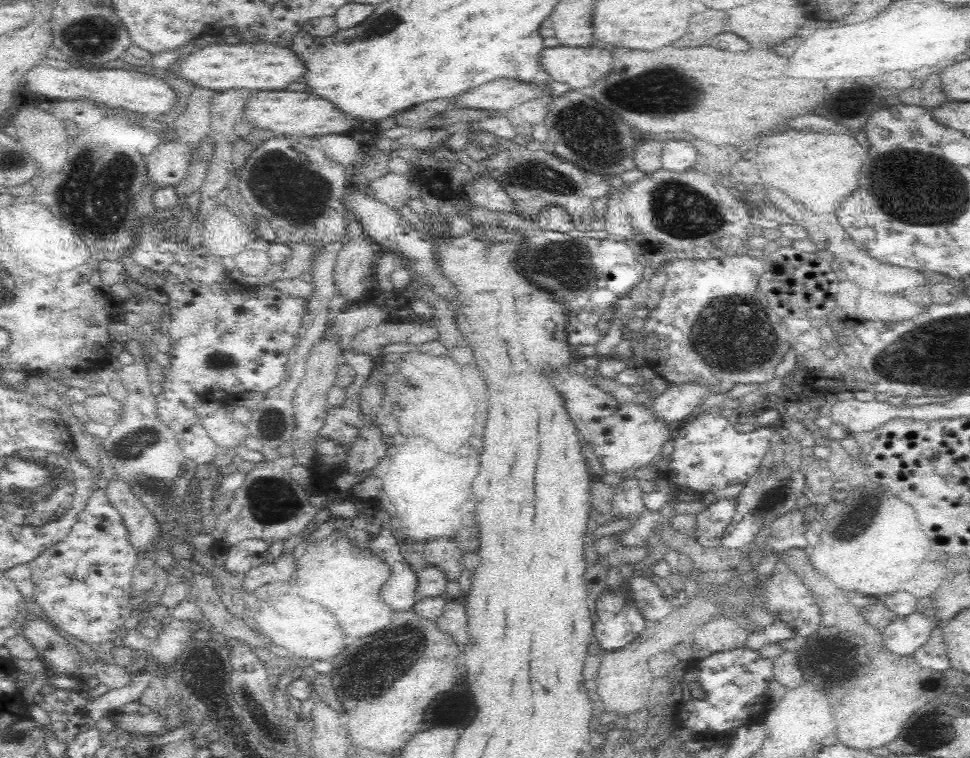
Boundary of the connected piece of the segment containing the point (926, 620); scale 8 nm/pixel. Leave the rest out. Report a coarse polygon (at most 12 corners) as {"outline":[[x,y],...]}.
{"outline":[[922,609],[896,617],[881,639],[896,656],[911,656],[935,625]]}

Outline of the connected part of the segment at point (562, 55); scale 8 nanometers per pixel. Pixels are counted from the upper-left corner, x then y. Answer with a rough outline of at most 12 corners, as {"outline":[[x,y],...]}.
{"outline":[[547,43],[540,66],[579,89],[606,74],[608,50]]}

